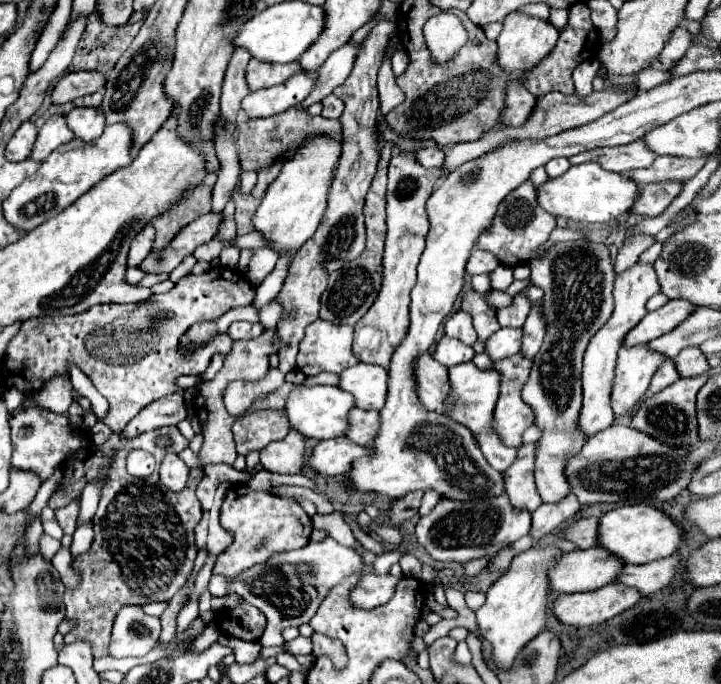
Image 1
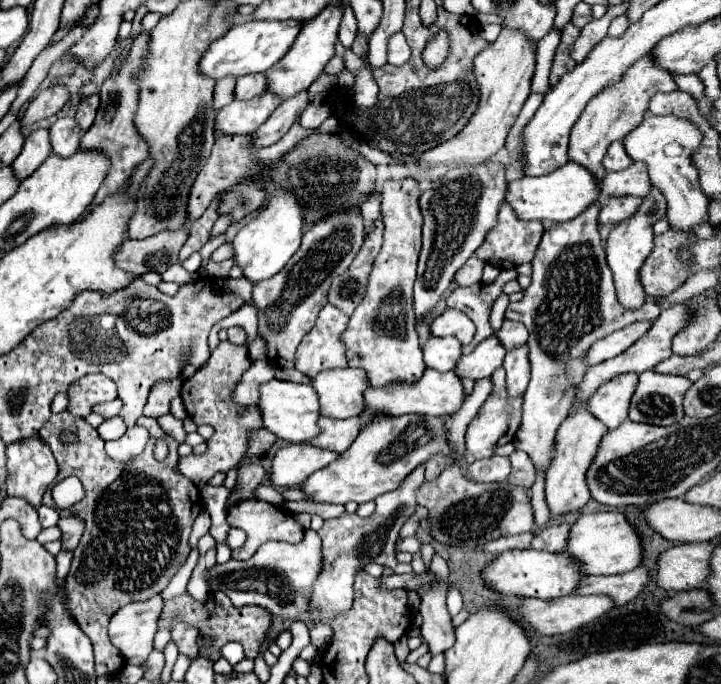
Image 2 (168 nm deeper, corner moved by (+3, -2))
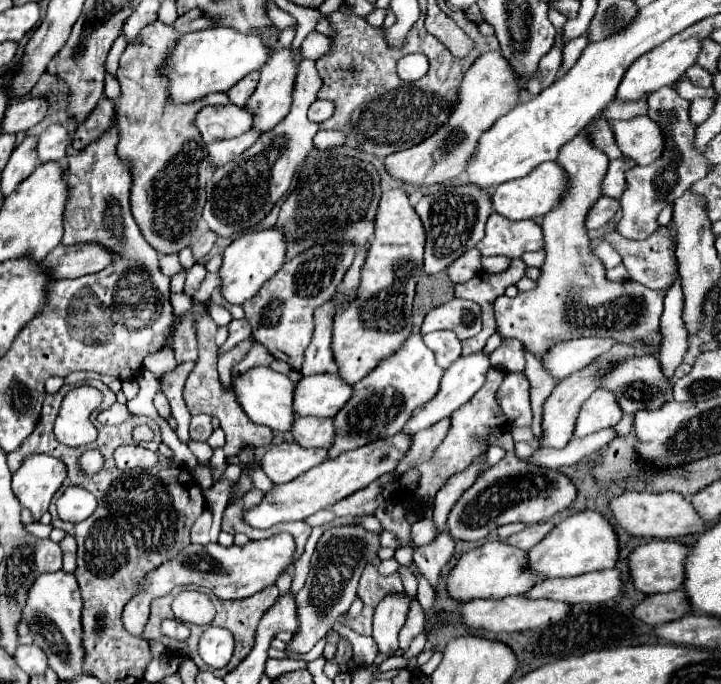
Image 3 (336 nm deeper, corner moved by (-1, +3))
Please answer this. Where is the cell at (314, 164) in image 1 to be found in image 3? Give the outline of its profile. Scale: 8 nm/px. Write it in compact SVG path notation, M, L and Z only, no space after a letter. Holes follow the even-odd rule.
M267 229L267 231L245 233L245 235L237 237L225 249L223 265L219 269L219 279L221 279L219 291L221 291L223 299L233 305L245 303L247 299L257 295L261 285L281 269L283 261L285 261L285 237L281 235L281 231Z

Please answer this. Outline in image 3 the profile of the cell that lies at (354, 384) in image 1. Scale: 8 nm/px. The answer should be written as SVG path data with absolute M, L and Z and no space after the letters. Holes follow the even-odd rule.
M313 375L313 377L303 377L297 381L293 389L293 413L295 415L313 415L313 417L333 417L341 403L349 399L351 395L351 385L341 383L339 375Z

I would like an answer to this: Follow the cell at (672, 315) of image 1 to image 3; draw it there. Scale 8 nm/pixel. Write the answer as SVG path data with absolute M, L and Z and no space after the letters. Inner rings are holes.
M601 337L569 339L553 345L539 361L551 377L565 379L567 375L583 369L593 359L607 353L613 345L615 339L601 339Z

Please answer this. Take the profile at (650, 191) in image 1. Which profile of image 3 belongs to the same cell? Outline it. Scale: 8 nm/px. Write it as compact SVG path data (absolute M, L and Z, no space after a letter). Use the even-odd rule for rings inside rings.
M599 197L597 203L589 209L587 219L585 219L585 227L587 229L599 229L605 223L609 223L609 219L615 215L615 211L619 209L619 201L617 199L605 199Z

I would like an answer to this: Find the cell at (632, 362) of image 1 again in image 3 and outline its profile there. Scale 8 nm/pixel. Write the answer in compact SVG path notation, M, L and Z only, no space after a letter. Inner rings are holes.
M595 391L581 407L573 437L585 437L605 427L613 427L621 421L623 411L617 407L617 401L609 391Z

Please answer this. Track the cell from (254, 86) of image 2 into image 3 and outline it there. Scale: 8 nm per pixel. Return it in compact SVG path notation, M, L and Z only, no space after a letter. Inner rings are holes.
M253 71L249 75L245 75L245 79L241 79L241 83L235 83L233 89L229 89L229 99L233 105L243 107L245 99L249 99L249 95L253 93L253 87L257 87L257 75L259 71Z

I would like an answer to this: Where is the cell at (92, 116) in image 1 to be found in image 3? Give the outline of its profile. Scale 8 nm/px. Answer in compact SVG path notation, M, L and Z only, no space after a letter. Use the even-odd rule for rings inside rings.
M63 125L47 127L37 141L37 157L39 163L59 161L69 151L69 131Z

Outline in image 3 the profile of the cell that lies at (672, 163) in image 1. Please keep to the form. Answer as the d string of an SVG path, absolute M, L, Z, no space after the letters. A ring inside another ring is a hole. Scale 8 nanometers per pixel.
M619 157L609 161L609 169L605 173L605 179L601 183L601 195L611 197L611 199L619 199L621 191L625 191L625 171L635 165L633 159L629 157Z

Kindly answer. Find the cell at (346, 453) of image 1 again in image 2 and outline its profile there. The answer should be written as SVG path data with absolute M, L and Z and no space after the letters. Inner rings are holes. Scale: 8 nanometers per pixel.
M291 444L277 452L273 460L271 482L275 486L303 484L313 472L329 466L339 454L333 450L317 448L313 444Z

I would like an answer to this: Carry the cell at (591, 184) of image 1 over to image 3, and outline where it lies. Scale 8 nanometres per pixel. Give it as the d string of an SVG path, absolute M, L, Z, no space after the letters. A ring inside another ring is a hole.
M551 161L551 163L537 165L529 175L521 179L513 179L509 183L497 185L491 193L491 203L493 203L493 211L497 211L499 215L511 221L537 219L543 217L547 211L551 211L561 201L563 193L565 193L565 173L561 167L557 167L555 161Z

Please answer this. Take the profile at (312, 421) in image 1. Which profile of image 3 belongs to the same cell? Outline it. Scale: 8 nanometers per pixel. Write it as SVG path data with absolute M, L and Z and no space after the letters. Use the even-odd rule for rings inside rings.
M255 367L245 371L243 375L233 377L233 391L235 397L241 405L241 409L245 411L245 415L257 423L257 425L265 425L273 431L289 431L289 423L293 423L293 381L289 381L287 375L273 371L271 367Z

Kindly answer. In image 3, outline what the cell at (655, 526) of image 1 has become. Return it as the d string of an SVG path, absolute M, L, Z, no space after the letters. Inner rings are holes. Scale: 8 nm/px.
M581 511L555 525L553 531L549 531L545 539L537 543L537 547L531 547L527 551L527 565L541 579L575 577L589 571L615 567L617 553L619 553L619 541L607 517L603 517L597 511Z

